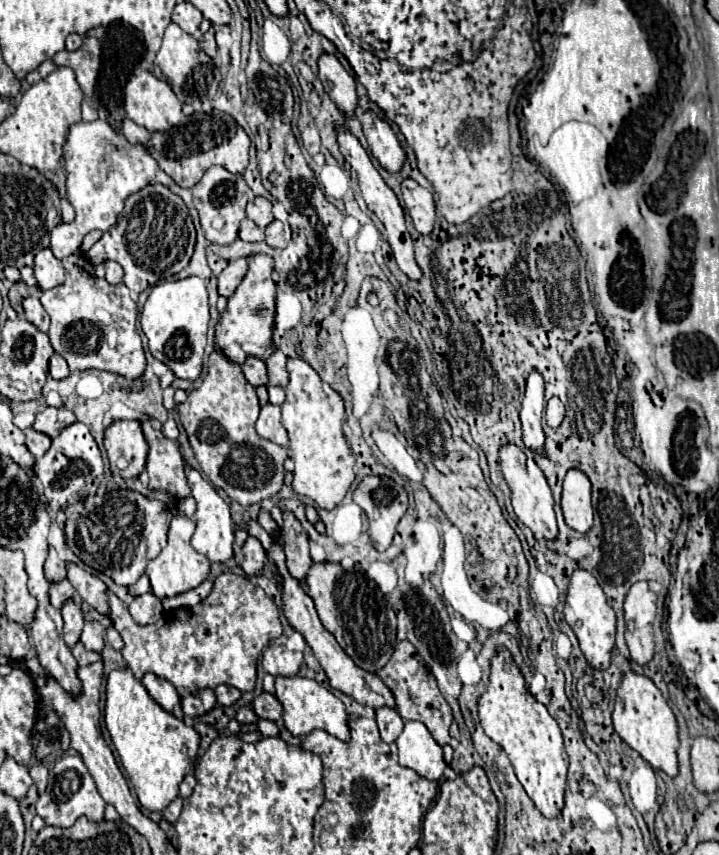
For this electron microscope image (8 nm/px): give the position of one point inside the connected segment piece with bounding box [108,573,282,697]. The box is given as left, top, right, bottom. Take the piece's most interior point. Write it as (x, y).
(219, 641)

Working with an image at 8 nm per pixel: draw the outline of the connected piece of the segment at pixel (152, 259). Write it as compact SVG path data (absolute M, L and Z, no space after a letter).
M154 183L142 187L124 201L118 221L108 231L104 231L100 241L92 245L86 257L94 265L104 263L106 259L118 261L124 269L124 283L128 289L140 293L148 285L172 279L176 273L180 273L194 253L194 243L196 229L184 201L168 187Z

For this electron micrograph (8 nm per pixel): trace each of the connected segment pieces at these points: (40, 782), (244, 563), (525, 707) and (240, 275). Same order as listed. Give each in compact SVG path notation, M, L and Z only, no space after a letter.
M36 765L36 767L32 767L32 769L30 769L30 775L32 775L32 779L34 779L36 787L38 787L38 795L40 795L40 793L46 789L48 767L44 767L44 765Z
M248 535L246 543L240 549L240 557L238 557L240 567L244 569L244 573L248 577L254 577L254 575L258 575L262 571L264 561L266 561L266 551L264 551L262 543L256 537Z
M500 649L492 659L492 673L488 691L478 701L478 715L486 735L496 741L512 761L518 781L528 797L548 819L558 817L564 807L568 755L556 719L546 711L542 703L526 689L524 677L516 667L508 649Z
M236 259L236 261L228 263L228 267L218 277L218 293L224 297L230 297L236 291L236 287L240 285L240 281L244 279L246 271L248 271L246 259Z

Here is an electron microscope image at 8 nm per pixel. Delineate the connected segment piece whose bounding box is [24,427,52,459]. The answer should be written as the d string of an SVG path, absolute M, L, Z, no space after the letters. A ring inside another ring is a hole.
M32 427L24 429L24 433L26 433L26 447L28 447L28 451L30 451L36 459L42 457L42 455L50 449L52 439L50 439L50 437L44 437L44 433L38 433L38 431L34 431Z

